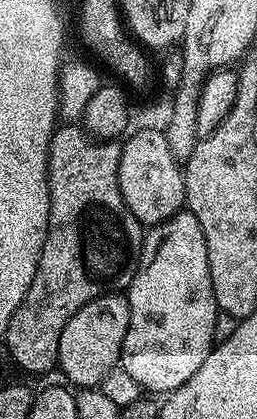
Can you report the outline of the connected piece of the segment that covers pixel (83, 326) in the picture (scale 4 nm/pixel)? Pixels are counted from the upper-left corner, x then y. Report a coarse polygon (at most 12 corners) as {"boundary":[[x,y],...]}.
{"boundary":[[128,295],[87,302],[59,334],[59,372],[78,389],[118,367]]}

